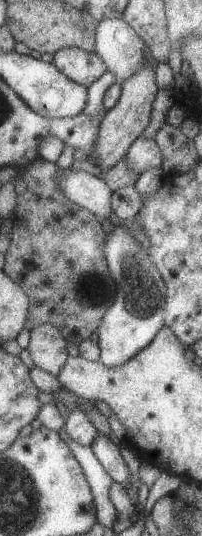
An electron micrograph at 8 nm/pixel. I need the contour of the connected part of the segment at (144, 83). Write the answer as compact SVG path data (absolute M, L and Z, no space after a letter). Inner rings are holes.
M147 62L134 72L127 80L120 83L121 94L119 100L109 110L104 112L102 120L98 124L98 133L91 145L87 162L93 167L92 171L102 175L113 168L119 160L124 158L131 143L142 134L150 121L150 112L153 99L159 92L155 86L155 69Z

